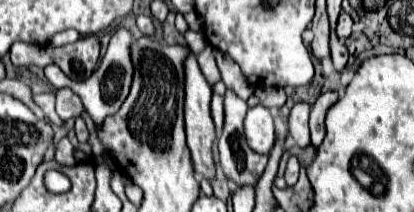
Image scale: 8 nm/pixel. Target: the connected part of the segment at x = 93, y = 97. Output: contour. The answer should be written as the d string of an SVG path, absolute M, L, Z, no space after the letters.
M116 28L116 32L112 34L110 38L110 44L108 44L108 50L100 62L100 68L94 70L94 74L82 82L74 82L70 80L56 64L50 64L44 68L44 74L46 78L52 82L54 88L70 88L72 92L76 92L80 98L82 98L82 104L86 108L86 112L90 114L90 118L96 122L96 124L102 124L102 120L110 114L116 114L118 108L122 106L122 102L126 100L128 92L130 92L130 82L132 82L132 62L130 62L130 42L132 42L132 36L126 28Z

